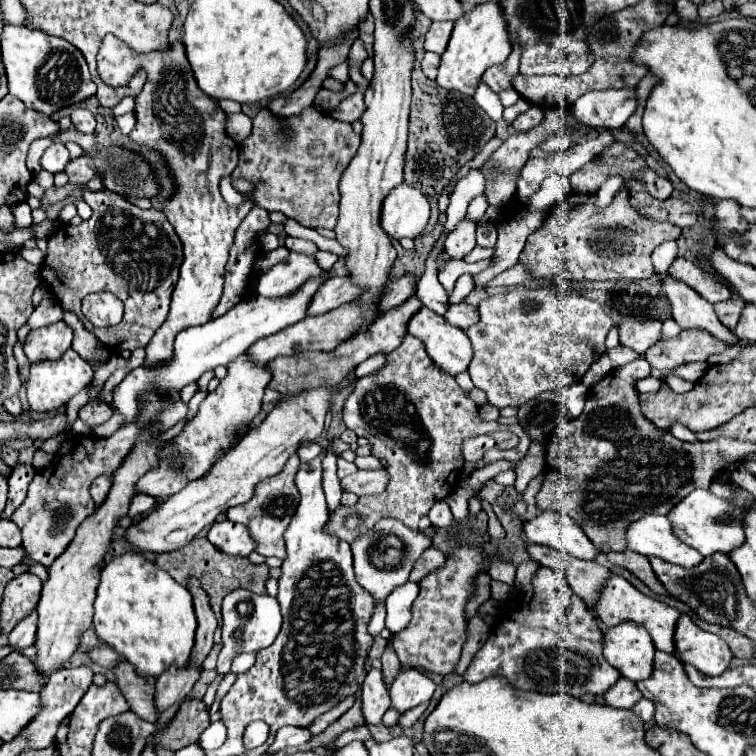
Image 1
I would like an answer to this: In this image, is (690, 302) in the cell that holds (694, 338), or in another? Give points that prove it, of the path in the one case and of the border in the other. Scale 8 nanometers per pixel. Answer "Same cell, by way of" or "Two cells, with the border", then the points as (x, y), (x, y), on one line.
Two cells, with the border (682, 330), (705, 329), (705, 331), (709, 331), (714, 337), (717, 337), (718, 339), (725, 341), (726, 343), (733, 344)

